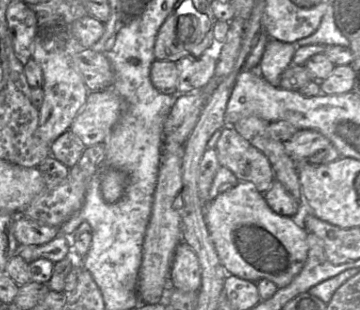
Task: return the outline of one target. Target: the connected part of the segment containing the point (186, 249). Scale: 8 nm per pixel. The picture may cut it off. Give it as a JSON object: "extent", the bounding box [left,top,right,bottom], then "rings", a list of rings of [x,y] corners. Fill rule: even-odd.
{"extent":[169,240,202,292],"rings":[[[181,240],[175,249],[170,269],[169,286],[184,292],[196,292],[201,287],[202,270],[193,249]]]}

